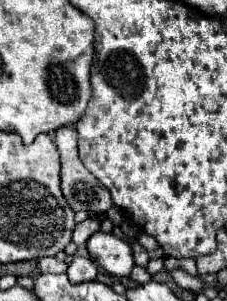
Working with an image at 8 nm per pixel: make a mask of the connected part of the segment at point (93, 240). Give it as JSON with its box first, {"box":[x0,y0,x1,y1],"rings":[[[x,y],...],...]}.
{"box":[86,231,134,277],"rings":[[[102,231],[94,233],[86,241],[86,249],[88,249],[88,255],[98,265],[102,265],[110,275],[126,277],[134,267],[132,247],[124,239],[112,233],[102,233]]]}

